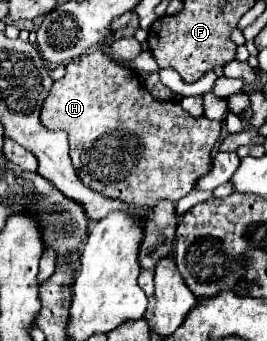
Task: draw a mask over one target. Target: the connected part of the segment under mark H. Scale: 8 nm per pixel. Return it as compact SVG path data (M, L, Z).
M90 50L88 54L84 54L82 58L76 58L72 60L68 66L66 66L66 76L62 80L56 80L46 102L44 102L44 108L42 108L42 124L48 128L48 130L66 130L68 132L68 138L70 138L70 158L72 158L72 164L74 168L78 170L78 176L86 182L86 186L90 186L92 190L108 196L108 198L118 198L122 202L128 202L128 204L136 204L136 206L154 206L156 202L160 200L170 200L170 202L178 202L182 196L186 196L190 190L196 188L198 184L198 178L202 178L210 166L212 166L212 148L216 144L216 140L220 138L220 122L216 120L208 120L206 116L200 116L200 118L192 118L182 106L180 106L180 100L156 100L146 88L144 84L140 82L138 74L134 78L134 72L128 70L128 68L122 68L118 66L116 62L108 60L100 50Z

